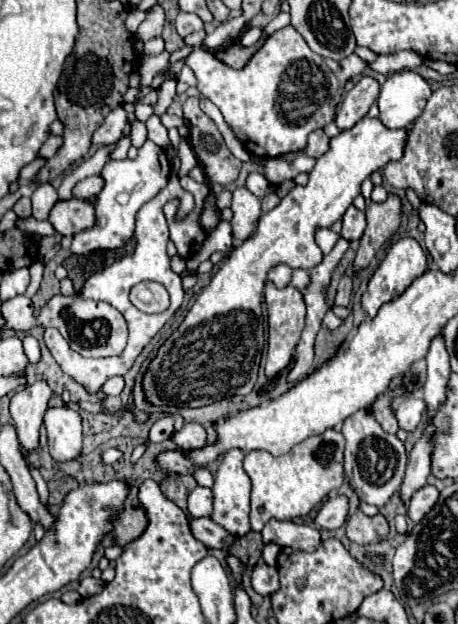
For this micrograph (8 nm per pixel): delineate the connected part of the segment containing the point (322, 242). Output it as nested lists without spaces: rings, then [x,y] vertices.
[[[320,228],[316,232],[316,244],[324,254],[330,252],[336,242],[338,242],[338,234],[332,232],[330,228]]]

